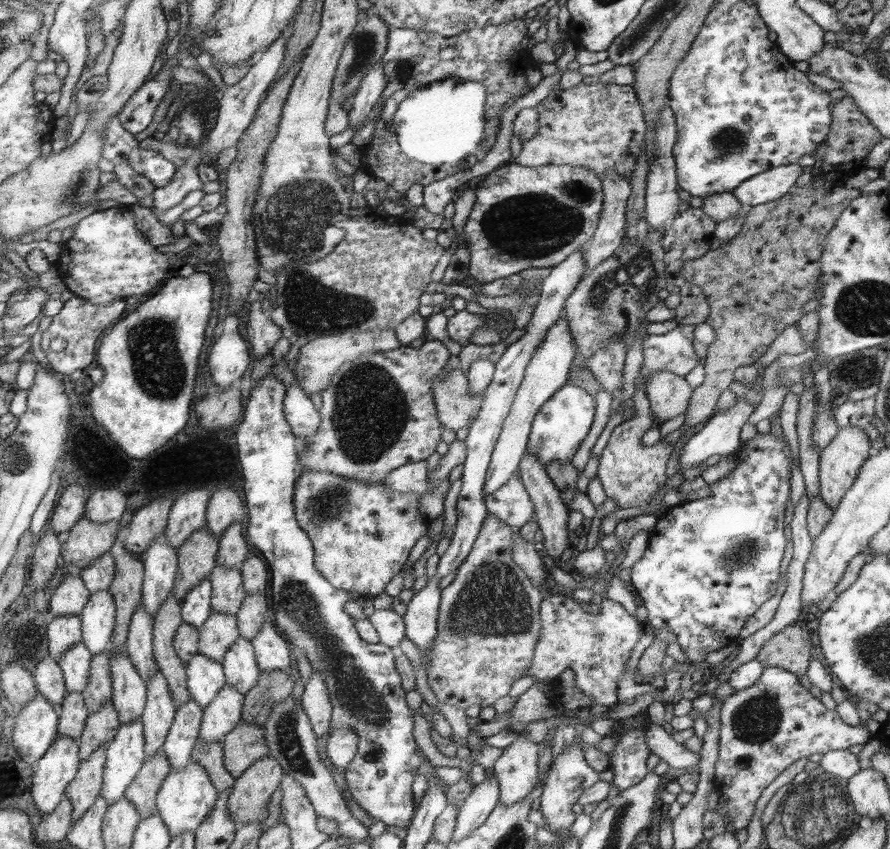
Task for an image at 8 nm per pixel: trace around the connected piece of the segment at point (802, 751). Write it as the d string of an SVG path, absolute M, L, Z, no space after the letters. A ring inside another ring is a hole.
M766 666L764 673L752 687L736 691L722 704L718 739L719 756L715 765L715 788L721 794L722 801L717 806L716 812L720 813L724 820L725 814L728 814L736 831L747 828L764 788L770 782L774 782L782 774L782 770L786 770L790 764L812 754L824 755L831 751L847 750L850 746L864 745L872 738L868 728L864 729L861 725L850 726L836 710L830 712L830 709L824 708L822 702L816 700L804 686L800 686L796 674L778 666Z

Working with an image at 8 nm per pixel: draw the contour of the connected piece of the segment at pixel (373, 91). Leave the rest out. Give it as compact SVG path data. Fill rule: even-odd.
M377 62L361 80L358 90L353 94L351 109L347 112L348 128L360 125L372 112L372 108L388 84L383 70L383 62Z

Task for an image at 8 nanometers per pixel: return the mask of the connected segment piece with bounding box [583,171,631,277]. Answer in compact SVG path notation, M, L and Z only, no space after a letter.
M608 171L599 179L604 193L603 206L593 238L583 250L586 262L584 277L623 246L625 239L626 202L631 196L630 181L620 177L616 171Z

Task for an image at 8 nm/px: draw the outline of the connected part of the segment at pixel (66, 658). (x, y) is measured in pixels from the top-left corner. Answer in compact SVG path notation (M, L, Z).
M84 642L76 643L70 651L66 651L57 663L64 671L65 686L69 692L86 690L89 685L89 670L93 662L93 653Z

